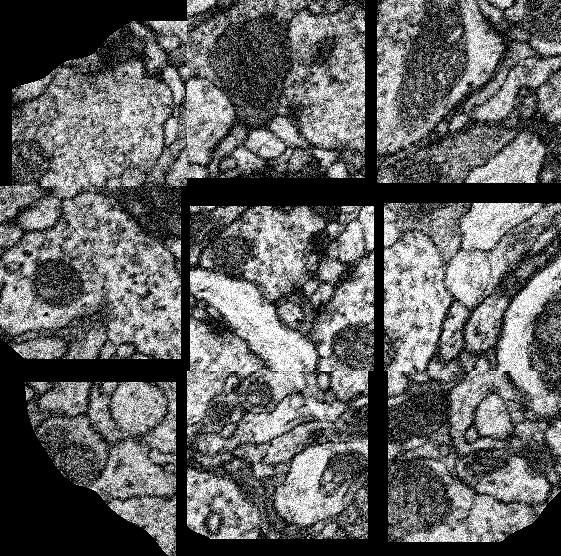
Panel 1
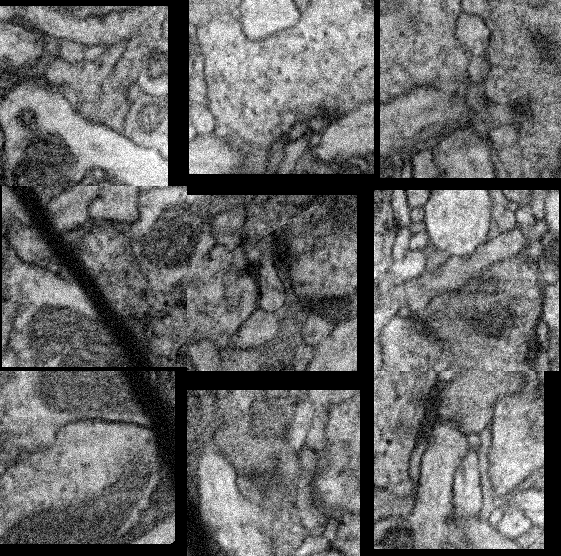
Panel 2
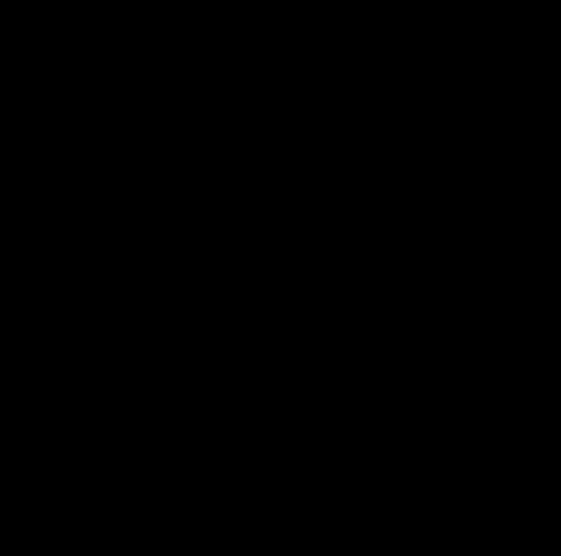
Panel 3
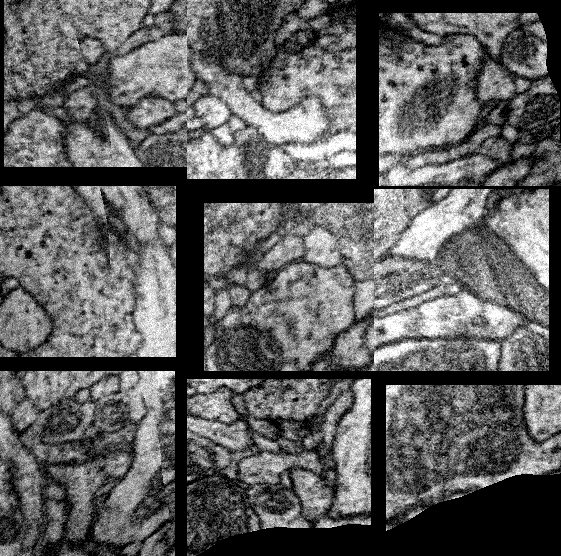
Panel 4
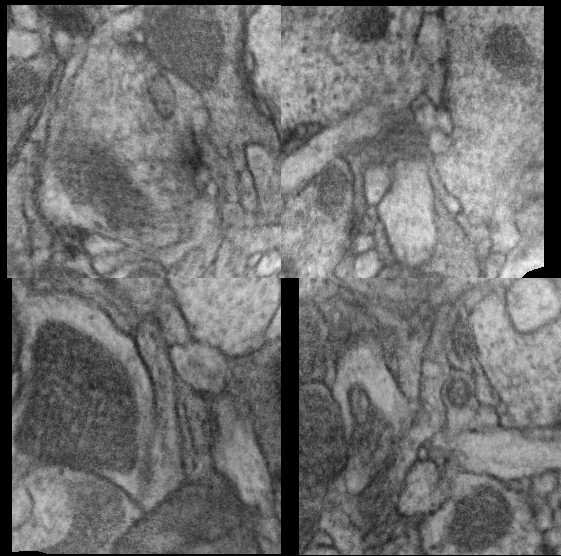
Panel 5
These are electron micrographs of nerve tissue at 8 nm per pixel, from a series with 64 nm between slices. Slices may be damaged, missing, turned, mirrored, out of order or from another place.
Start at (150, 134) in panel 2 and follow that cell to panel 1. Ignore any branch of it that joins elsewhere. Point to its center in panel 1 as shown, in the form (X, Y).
(261, 390)

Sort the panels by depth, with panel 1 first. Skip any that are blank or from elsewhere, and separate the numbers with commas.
1, 5, 4, 2

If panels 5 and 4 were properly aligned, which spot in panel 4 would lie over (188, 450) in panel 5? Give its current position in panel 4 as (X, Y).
(435, 293)

